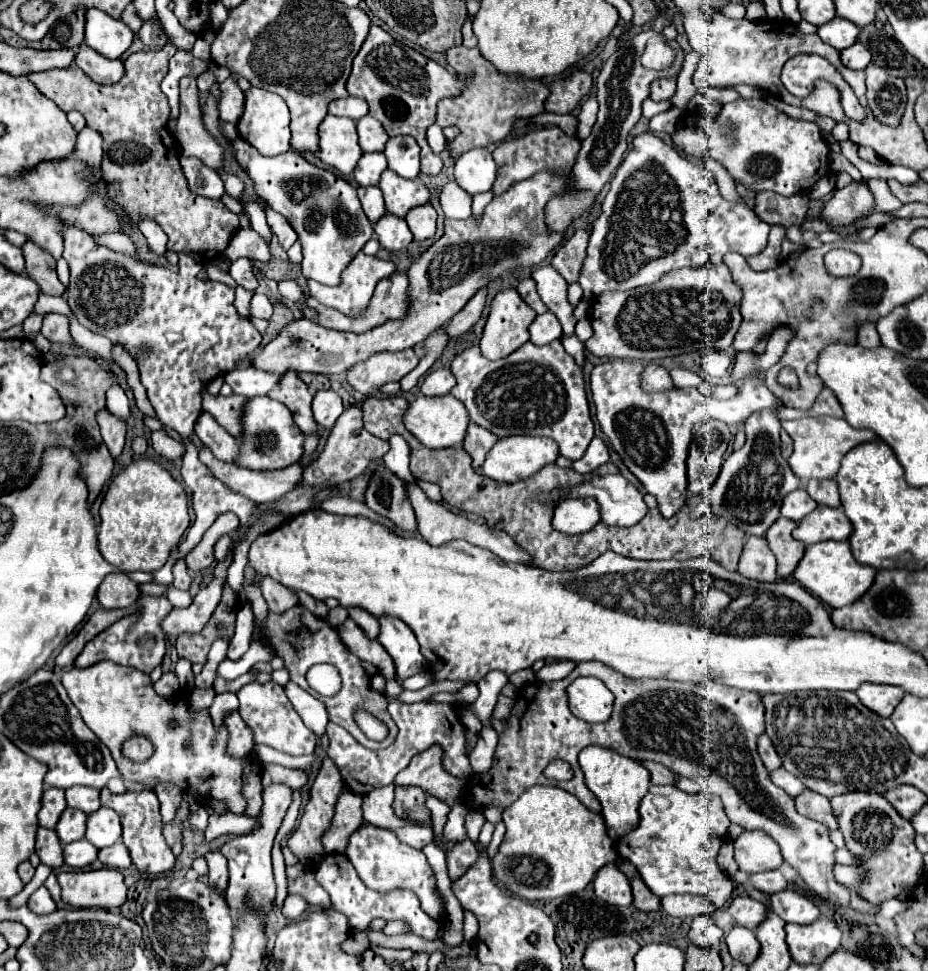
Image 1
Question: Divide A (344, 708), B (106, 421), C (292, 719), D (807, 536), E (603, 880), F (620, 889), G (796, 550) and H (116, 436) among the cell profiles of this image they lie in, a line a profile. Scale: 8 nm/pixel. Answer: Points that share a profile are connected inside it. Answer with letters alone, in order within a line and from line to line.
A
B H
C
D
E F
G

